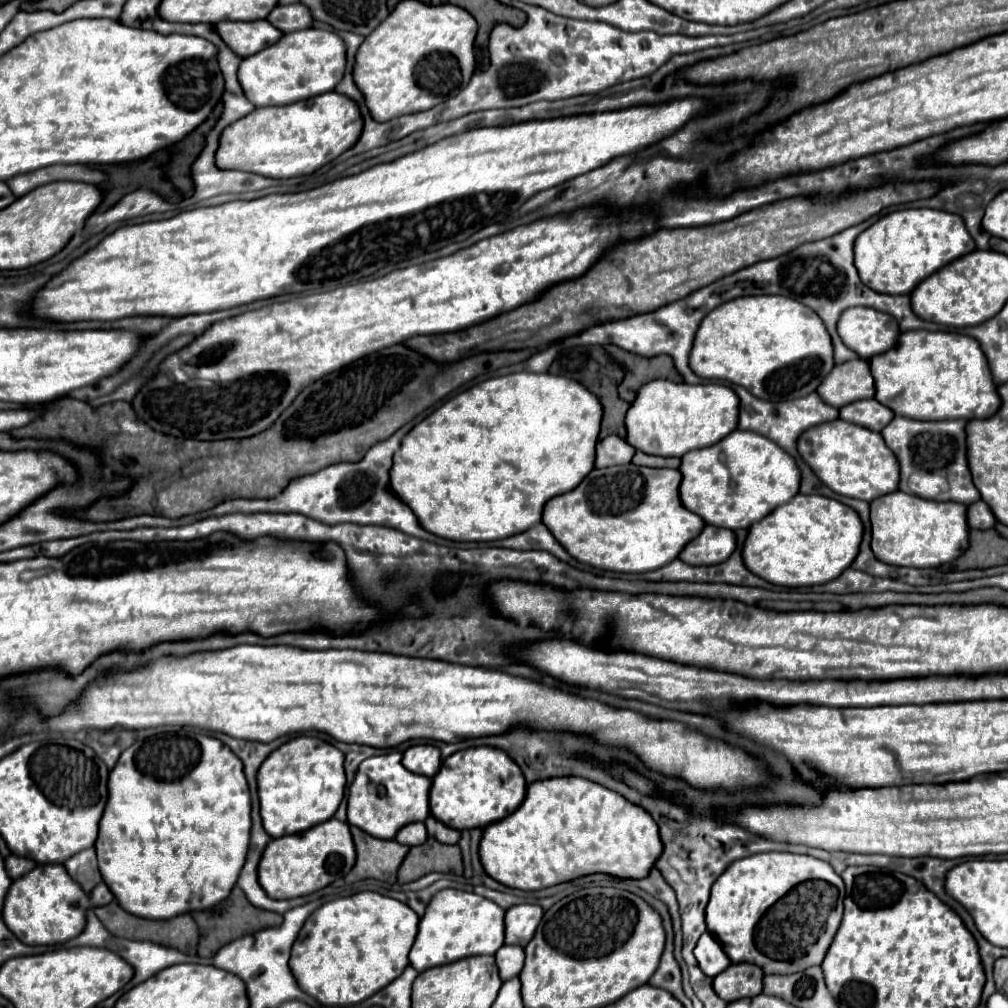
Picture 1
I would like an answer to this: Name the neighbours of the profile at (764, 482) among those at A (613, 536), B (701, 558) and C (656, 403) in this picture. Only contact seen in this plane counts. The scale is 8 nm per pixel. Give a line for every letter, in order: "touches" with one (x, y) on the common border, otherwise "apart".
A: touches (682, 503)
B: touches (720, 526)
C: touches (710, 445)

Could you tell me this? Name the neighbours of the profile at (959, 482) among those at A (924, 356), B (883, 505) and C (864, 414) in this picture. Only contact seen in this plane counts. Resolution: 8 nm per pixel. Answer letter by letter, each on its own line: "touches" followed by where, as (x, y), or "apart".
A: touches (930, 419)
B: touches (962, 503)
C: touches (887, 424)

